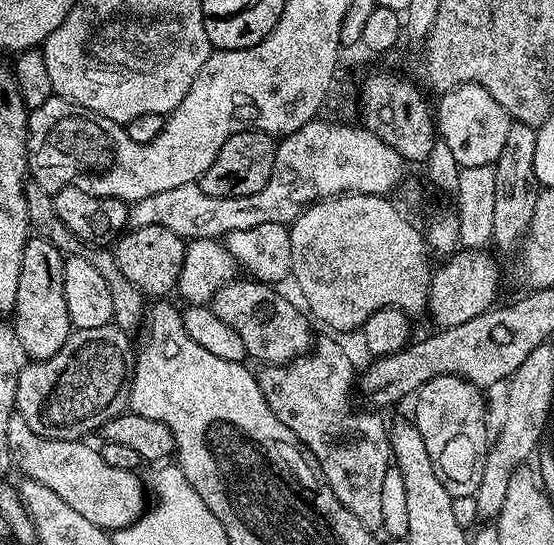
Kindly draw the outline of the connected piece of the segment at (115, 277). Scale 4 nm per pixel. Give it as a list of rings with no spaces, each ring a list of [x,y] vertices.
[[[35,184],[26,185],[25,199],[32,233],[36,237],[47,240],[47,244],[55,244],[55,248],[59,248],[66,255],[88,260],[103,275],[103,280],[107,280],[107,288],[111,288],[111,308],[116,325],[129,332],[133,332],[136,326],[140,327],[147,314],[147,298],[139,288],[135,288],[135,284],[131,284],[131,280],[127,280],[127,276],[123,276],[123,272],[119,270],[116,253],[104,246],[92,247],[88,242],[81,242],[79,236],[75,236],[71,228],[67,228],[59,220],[59,212],[55,212],[53,195],[41,190]]]

